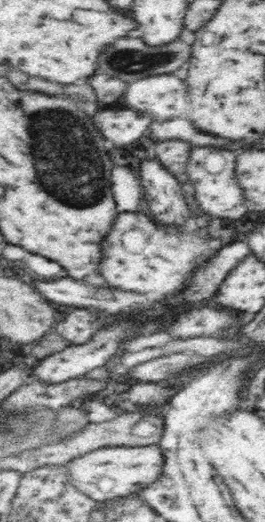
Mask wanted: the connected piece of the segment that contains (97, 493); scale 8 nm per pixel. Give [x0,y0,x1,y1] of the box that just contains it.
[66,445,165,502]

